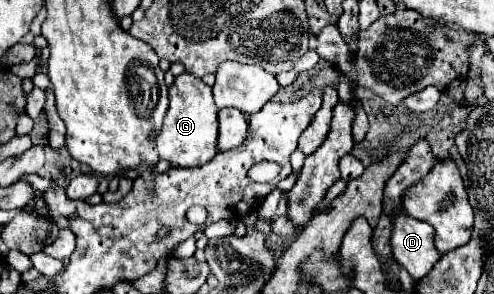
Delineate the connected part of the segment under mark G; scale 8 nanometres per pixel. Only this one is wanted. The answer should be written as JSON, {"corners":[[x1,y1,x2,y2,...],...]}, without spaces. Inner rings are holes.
{"corners":[[181,73,169,87,169,109,161,133,155,137,159,157,173,167,201,167,217,153,217,109,211,87,191,73]]}

